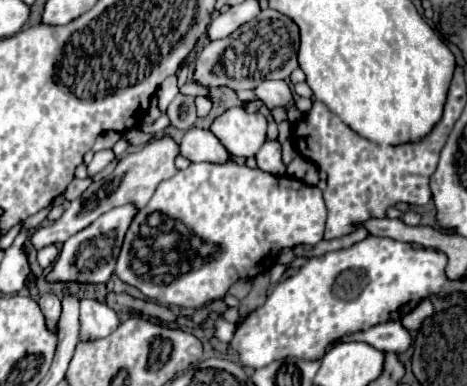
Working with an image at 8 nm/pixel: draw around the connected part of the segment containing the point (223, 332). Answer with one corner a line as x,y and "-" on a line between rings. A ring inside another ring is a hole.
218,319
218,321
216,321
216,337
218,337
220,341
230,343
232,337
234,337
234,333
236,333
236,323
230,323
230,321
226,321
226,319

